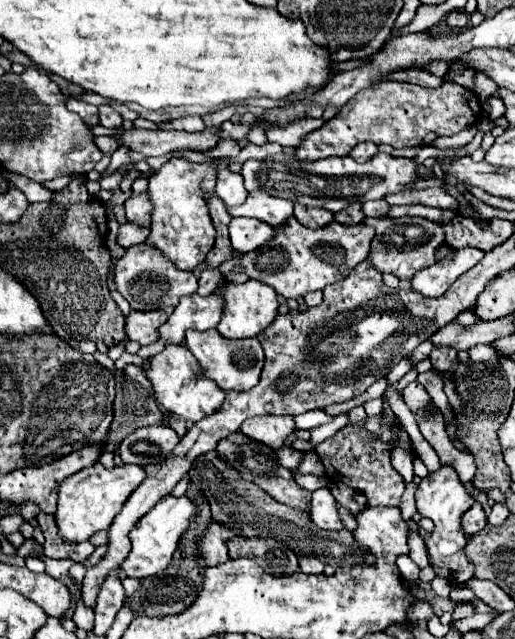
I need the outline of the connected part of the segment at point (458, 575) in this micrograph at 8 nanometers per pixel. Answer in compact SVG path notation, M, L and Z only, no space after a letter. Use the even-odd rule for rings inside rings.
M442 466L438 472L426 476L416 490L416 508L424 518L430 518L434 522L434 530L430 532L430 536L424 540L426 550L428 550L428 560L430 566L434 568L436 576L446 578L452 586L456 584L466 584L470 578L474 578L474 566L470 564L470 560L464 556L464 548L466 548L466 532L462 528L462 514L474 504L474 500L466 494L464 484L458 480L454 468L450 466Z

